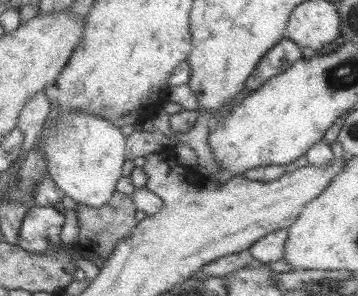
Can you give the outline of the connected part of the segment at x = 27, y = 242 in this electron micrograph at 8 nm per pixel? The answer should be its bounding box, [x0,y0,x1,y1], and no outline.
[16,207,64,253]

